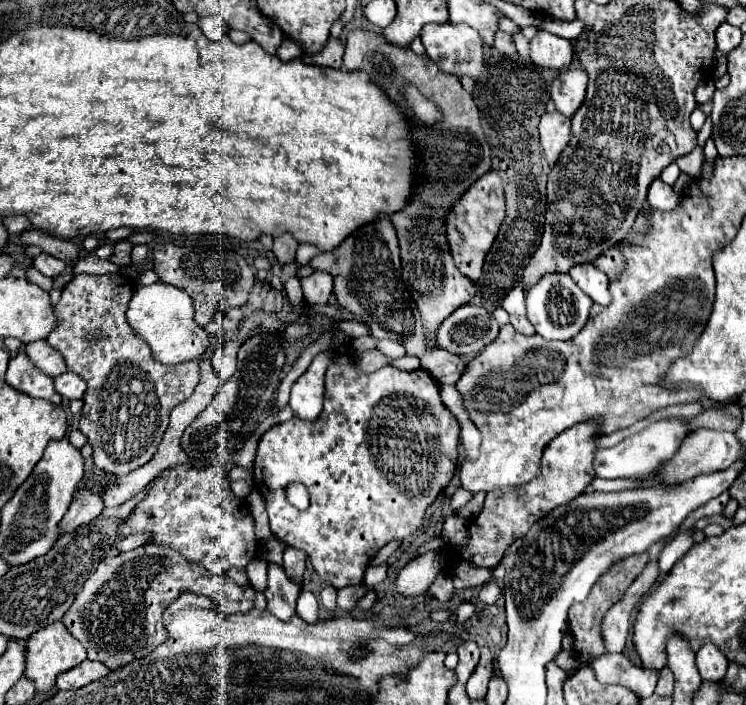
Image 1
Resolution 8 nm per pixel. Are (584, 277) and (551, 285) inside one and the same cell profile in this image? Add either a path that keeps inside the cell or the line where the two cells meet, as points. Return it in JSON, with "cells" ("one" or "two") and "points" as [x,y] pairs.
{"cells":"two","points":[[568,273],[575,282],[575,285],[583,293],[591,297],[594,304]]}

